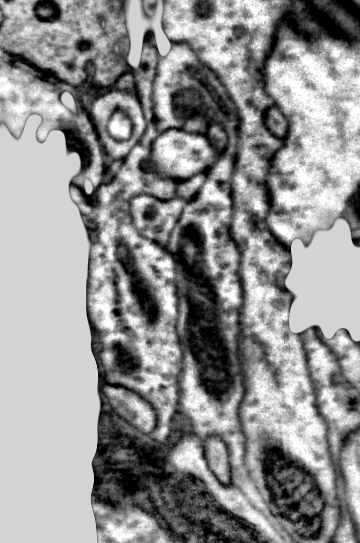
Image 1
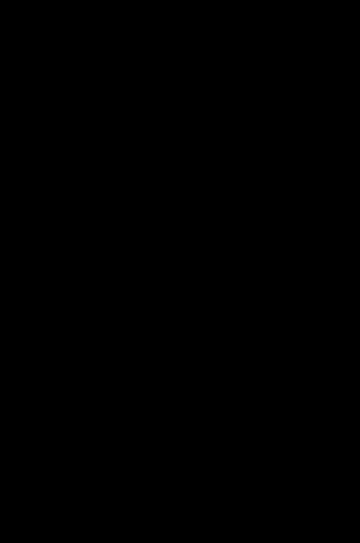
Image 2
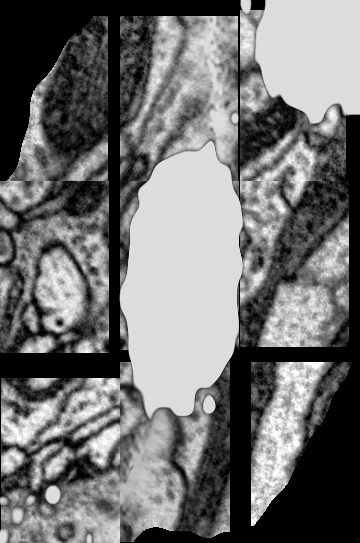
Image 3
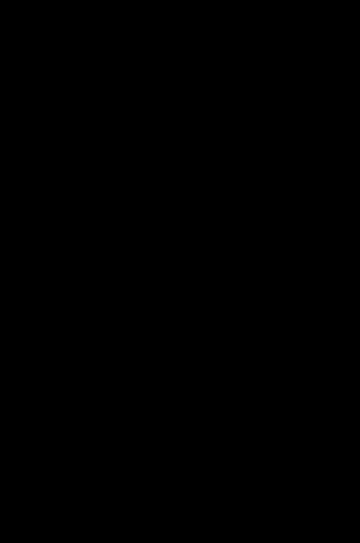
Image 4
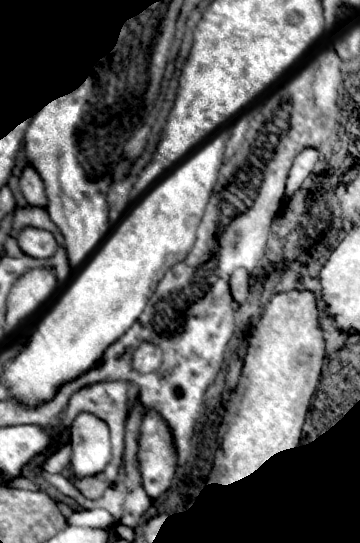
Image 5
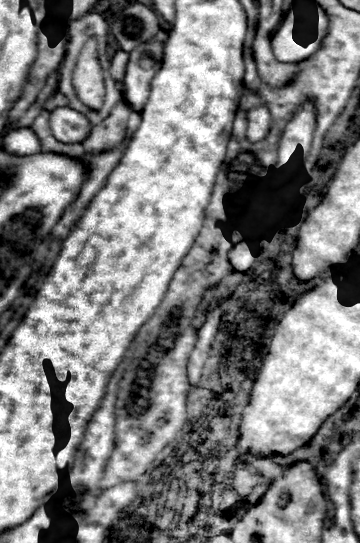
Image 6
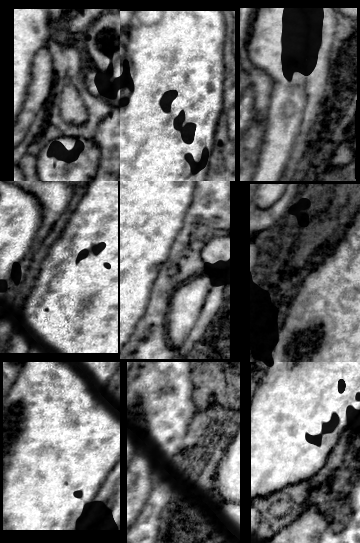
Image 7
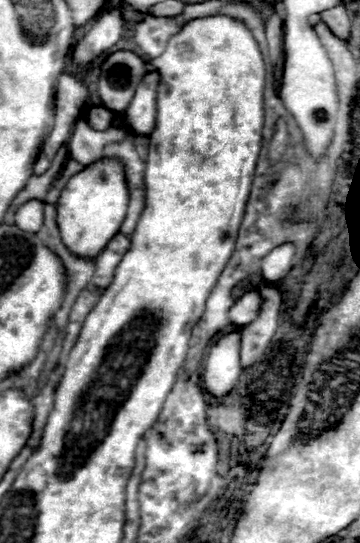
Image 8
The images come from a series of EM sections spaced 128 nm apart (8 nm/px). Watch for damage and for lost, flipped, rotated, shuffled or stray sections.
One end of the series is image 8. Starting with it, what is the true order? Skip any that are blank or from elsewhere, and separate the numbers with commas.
8, 7, 6, 5, 3, 1

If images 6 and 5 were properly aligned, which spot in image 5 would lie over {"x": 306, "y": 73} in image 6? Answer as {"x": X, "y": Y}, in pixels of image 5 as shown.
{"x": 131, "y": 442}

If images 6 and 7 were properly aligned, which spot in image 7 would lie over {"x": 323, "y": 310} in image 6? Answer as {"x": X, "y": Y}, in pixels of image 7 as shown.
{"x": 327, "y": 307}

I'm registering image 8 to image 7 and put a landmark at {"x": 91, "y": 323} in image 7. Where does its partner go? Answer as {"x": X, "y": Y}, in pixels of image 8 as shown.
{"x": 128, "y": 379}

